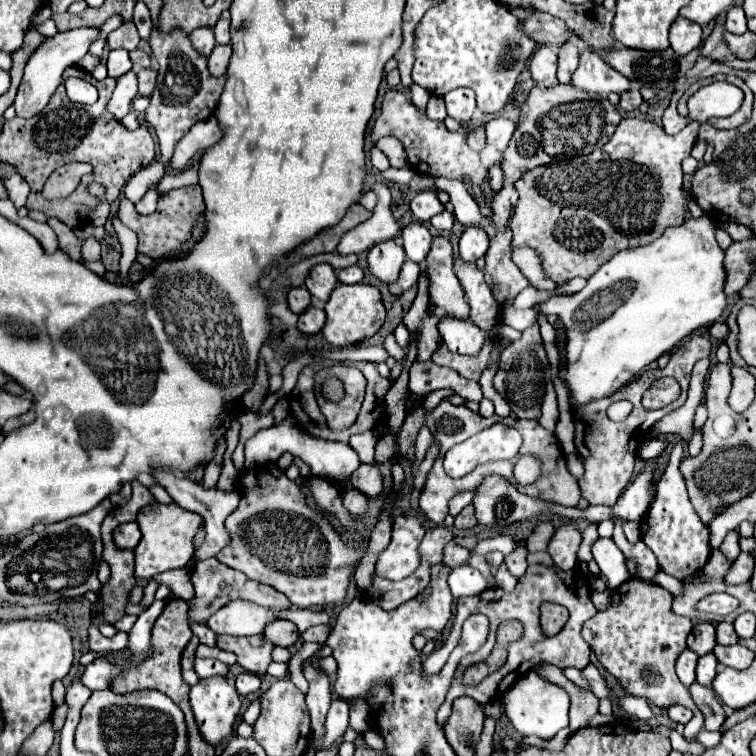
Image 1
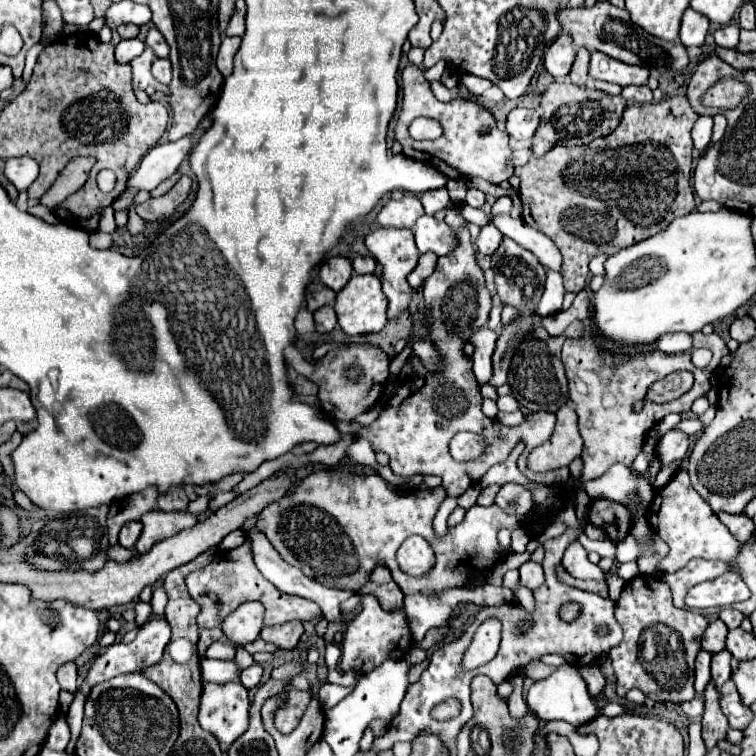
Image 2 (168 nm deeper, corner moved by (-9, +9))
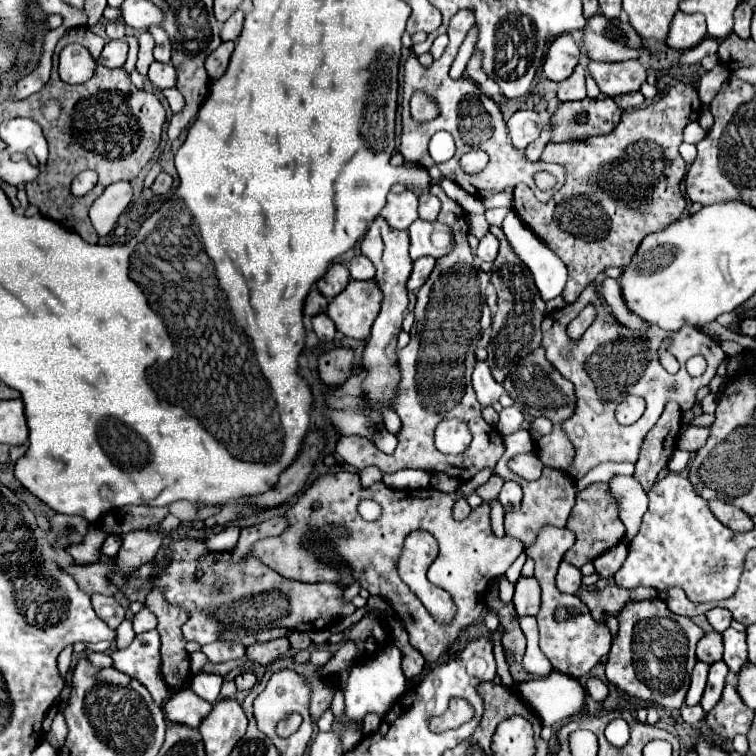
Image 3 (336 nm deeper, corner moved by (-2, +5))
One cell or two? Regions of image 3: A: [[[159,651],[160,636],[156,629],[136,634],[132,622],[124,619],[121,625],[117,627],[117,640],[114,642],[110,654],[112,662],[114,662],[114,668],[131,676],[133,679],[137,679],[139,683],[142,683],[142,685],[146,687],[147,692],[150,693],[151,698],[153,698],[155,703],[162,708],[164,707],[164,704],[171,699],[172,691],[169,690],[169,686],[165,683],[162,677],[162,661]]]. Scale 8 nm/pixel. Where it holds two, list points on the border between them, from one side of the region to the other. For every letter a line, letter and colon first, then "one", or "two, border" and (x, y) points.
A: two, border (136, 634), (125, 648), (113, 647)

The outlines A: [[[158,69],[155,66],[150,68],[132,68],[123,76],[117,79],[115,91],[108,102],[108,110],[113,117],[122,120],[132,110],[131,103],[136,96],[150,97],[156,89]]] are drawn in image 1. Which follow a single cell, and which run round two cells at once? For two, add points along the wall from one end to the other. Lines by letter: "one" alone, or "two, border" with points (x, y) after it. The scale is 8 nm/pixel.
A: two, border (137, 68), (135, 74), (137, 77), (138, 95)

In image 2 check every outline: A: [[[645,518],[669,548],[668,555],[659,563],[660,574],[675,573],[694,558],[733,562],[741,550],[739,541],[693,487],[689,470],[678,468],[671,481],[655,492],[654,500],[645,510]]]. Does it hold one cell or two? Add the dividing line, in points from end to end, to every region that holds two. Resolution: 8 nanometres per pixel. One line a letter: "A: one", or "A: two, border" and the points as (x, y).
A: one

